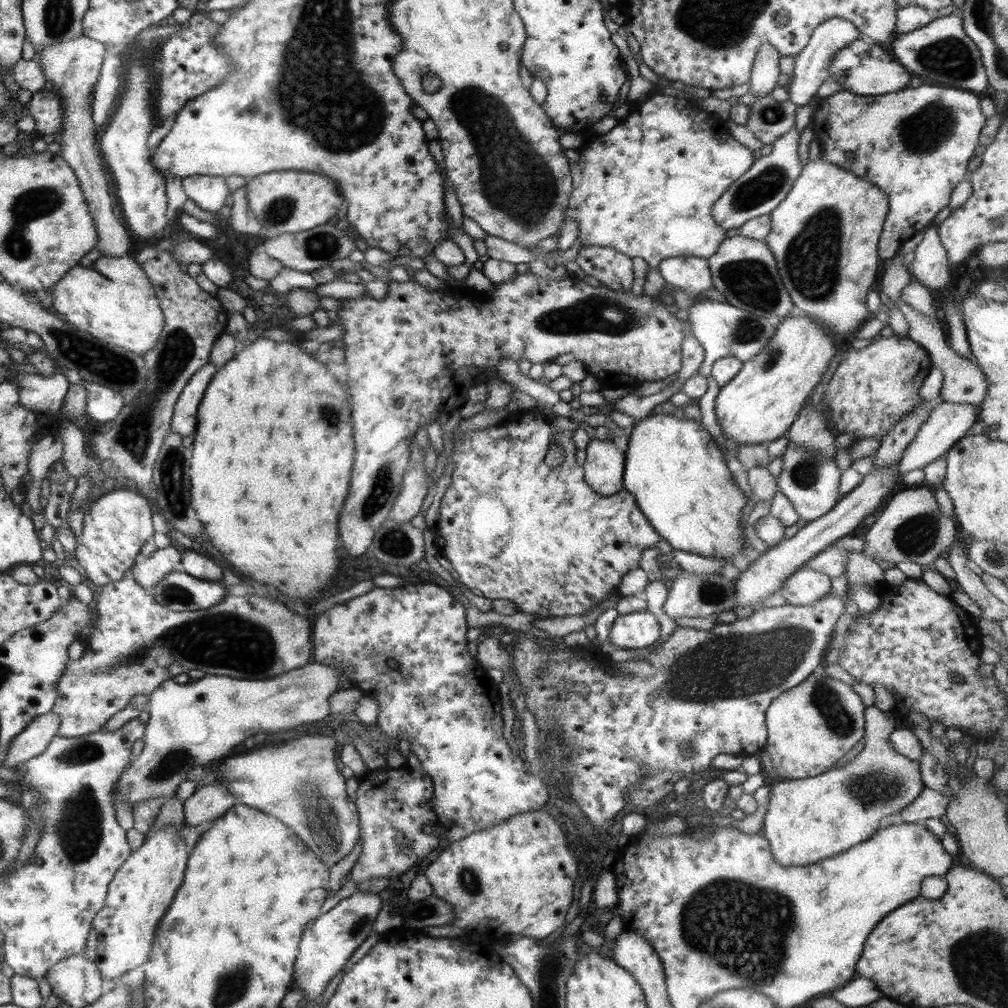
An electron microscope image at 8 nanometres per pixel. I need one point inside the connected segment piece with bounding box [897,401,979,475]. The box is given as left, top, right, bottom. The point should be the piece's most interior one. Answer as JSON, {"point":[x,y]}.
{"point":[947,423]}

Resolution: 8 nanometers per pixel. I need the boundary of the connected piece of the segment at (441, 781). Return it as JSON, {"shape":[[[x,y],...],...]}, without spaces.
{"shape":[[[408,584],[408,586],[398,586],[394,588],[383,588],[374,586],[370,592],[352,598],[344,604],[338,604],[328,609],[324,613],[313,614],[312,619],[312,661],[320,664],[334,665],[340,667],[345,676],[348,676],[357,685],[364,685],[368,691],[368,696],[378,700],[379,713],[377,725],[380,730],[392,738],[404,739],[410,742],[411,751],[418,757],[419,767],[431,778],[434,787],[434,807],[433,814],[436,815],[436,823],[443,829],[442,837],[449,842],[456,842],[460,838],[466,838],[469,834],[480,832],[487,828],[492,828],[521,812],[530,812],[543,807],[548,800],[548,789],[539,776],[532,776],[527,773],[527,763],[522,754],[512,752],[503,732],[503,716],[500,692],[498,684],[490,677],[487,671],[472,658],[468,652],[466,639],[466,609],[460,601],[454,599],[453,590],[436,584]]]}

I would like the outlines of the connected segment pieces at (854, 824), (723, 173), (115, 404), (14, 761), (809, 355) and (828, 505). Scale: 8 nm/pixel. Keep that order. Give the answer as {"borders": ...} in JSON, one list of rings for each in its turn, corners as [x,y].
{"borders":[[[[874,705],[866,707],[864,748],[858,755],[844,766],[835,766],[819,776],[774,783],[761,834],[770,843],[771,853],[778,864],[801,867],[844,852],[868,840],[885,823],[899,820],[900,811],[920,796],[925,784],[920,776],[919,762],[898,754],[890,744],[890,734],[896,729],[893,711],[884,712]]],[[[656,94],[647,96],[639,102],[634,103],[628,116],[619,118],[619,122],[607,133],[596,136],[588,140],[578,149],[580,159],[578,162],[570,162],[570,172],[573,176],[573,189],[570,195],[565,218],[570,217],[579,224],[579,239],[582,246],[609,246],[615,248],[618,252],[623,252],[631,259],[643,258],[650,266],[650,269],[658,269],[661,260],[674,255],[698,255],[703,259],[709,259],[720,246],[720,243],[726,238],[726,230],[720,224],[716,224],[712,216],[711,208],[713,204],[722,196],[726,189],[740,178],[755,161],[754,154],[748,147],[740,144],[730,133],[727,123],[718,119],[714,114],[706,112],[696,99],[685,99],[683,97],[674,97],[671,95]]],[[[57,368],[59,372],[66,375],[70,383],[84,385],[87,394],[87,414],[94,420],[104,423],[108,420],[114,420],[119,415],[125,405],[121,392],[96,382],[84,380],[76,368]]],[[[54,711],[37,716],[10,743],[9,751],[1,767],[16,768],[17,764],[42,754],[52,738],[58,735],[60,723],[60,717]]],[[[795,310],[788,317],[781,319],[774,336],[753,359],[743,362],[738,374],[719,390],[716,397],[716,416],[722,432],[730,436],[740,445],[756,443],[760,445],[766,440],[776,440],[786,436],[788,428],[797,419],[800,409],[812,394],[812,390],[819,386],[822,376],[826,372],[832,358],[837,355],[836,342],[824,326],[810,318],[806,313]]],[[[789,440],[786,452],[781,456],[783,467],[777,478],[779,492],[792,504],[796,514],[807,522],[825,516],[838,503],[841,471],[834,458],[822,458],[809,446],[799,446]]]]}

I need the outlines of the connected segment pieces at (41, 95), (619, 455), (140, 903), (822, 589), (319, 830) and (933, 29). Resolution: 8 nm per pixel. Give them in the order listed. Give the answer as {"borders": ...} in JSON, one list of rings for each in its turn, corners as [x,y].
{"borders":[[[[44,88],[31,97],[29,114],[35,120],[35,133],[39,138],[60,130],[63,119],[61,98],[52,89]]],[[[592,437],[585,448],[583,476],[594,492],[612,496],[623,489],[625,454],[610,439]]],[[[169,824],[148,833],[142,846],[138,850],[131,851],[131,855],[126,862],[122,863],[110,881],[104,906],[91,920],[91,929],[82,952],[98,967],[98,971],[102,973],[104,979],[120,983],[128,971],[138,967],[142,969],[143,964],[149,959],[155,930],[172,904],[178,887],[182,884],[191,851],[180,837],[180,829]]],[[[810,568],[792,573],[779,588],[779,593],[786,598],[787,604],[804,606],[824,598],[830,591],[831,578]]],[[[308,735],[298,740],[288,740],[286,744],[272,744],[246,754],[226,756],[207,769],[222,771],[219,782],[235,794],[238,803],[272,814],[290,826],[324,864],[334,865],[352,852],[361,834],[357,806],[346,793],[346,779],[336,770],[336,746],[338,741],[334,737]]],[[[955,14],[942,18],[935,16],[926,26],[912,32],[896,33],[892,43],[886,48],[892,58],[896,59],[910,74],[918,74],[934,80],[936,84],[972,90],[974,94],[980,90],[988,90],[985,68],[976,44],[966,36],[962,18]]]]}

